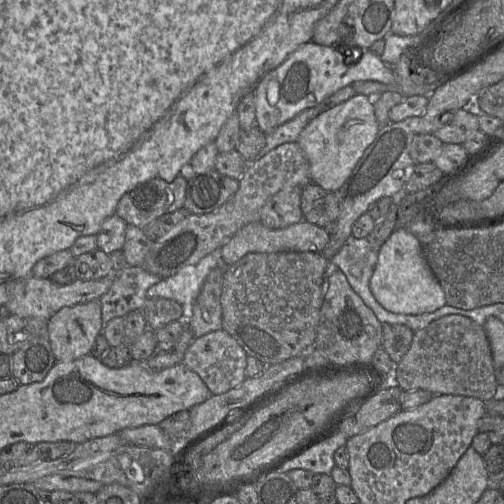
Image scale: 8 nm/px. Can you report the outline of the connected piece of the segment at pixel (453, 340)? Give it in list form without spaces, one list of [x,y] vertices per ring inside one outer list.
[[[447,315],[416,331],[409,351],[397,365],[394,364],[390,382],[403,392],[423,390],[432,395],[467,396],[484,403],[492,401],[498,387],[497,369],[484,326],[465,316]]]

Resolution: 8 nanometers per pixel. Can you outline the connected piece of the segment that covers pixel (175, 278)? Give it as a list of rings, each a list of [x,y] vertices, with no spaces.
[[[213,252],[197,264],[186,266],[176,274],[151,286],[147,290],[147,299],[167,298],[190,309],[198,298],[210,272],[221,265],[218,252]]]

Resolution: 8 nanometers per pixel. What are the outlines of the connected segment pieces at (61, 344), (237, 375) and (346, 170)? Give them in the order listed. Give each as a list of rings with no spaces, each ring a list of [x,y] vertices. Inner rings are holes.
[[[99,300],[64,307],[47,320],[49,341],[57,362],[69,362],[90,354],[95,339],[103,331]]]
[[[220,329],[195,338],[185,352],[182,363],[200,376],[212,395],[219,395],[239,386],[247,378],[247,357],[239,343]]]
[[[355,94],[312,119],[296,141],[309,162],[311,182],[327,192],[337,192],[376,138],[379,128],[373,97],[361,94]]]

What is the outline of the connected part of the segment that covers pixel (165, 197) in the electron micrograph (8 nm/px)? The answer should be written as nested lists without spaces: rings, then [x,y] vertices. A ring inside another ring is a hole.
[[[189,173],[179,174],[173,181],[166,182],[155,178],[137,185],[133,190],[126,192],[119,200],[115,215],[127,225],[135,225],[142,230],[152,221],[163,214],[168,214],[184,207]]]

